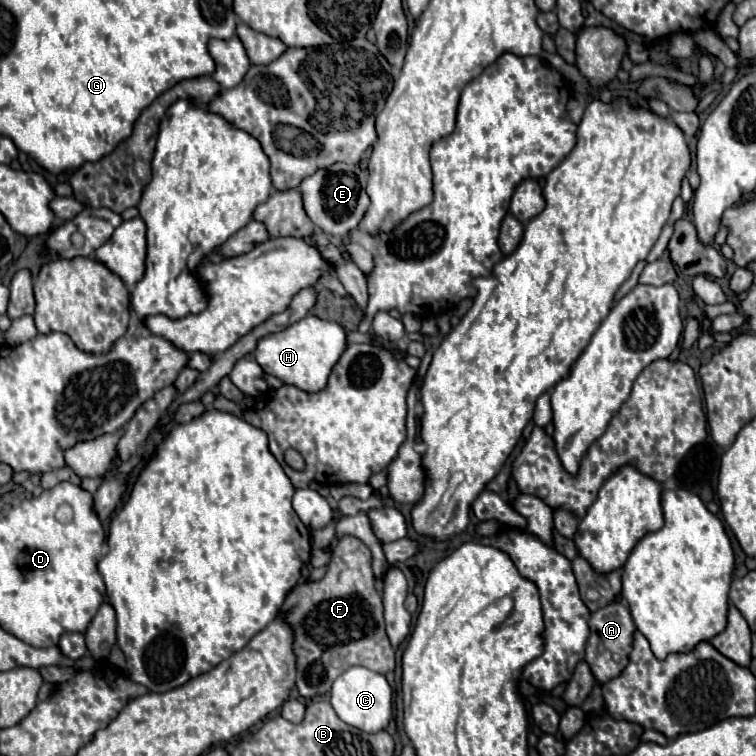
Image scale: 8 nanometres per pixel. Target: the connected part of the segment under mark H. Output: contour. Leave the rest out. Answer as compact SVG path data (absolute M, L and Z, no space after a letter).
M306 315L298 323L288 325L278 333L262 337L252 355L256 363L264 369L264 373L278 377L286 385L296 385L302 391L314 393L326 387L328 375L344 349L346 349L346 331L338 323Z

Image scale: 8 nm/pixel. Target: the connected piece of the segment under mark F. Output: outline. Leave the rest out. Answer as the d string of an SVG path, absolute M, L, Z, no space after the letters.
M344 535L334 549L326 575L320 581L308 581L298 585L280 607L280 615L290 625L294 635L292 649L296 655L296 689L304 699L326 695L332 687L332 681L352 665L362 665L382 675L394 671L394 647L386 635L382 599L374 587L374 573L370 561L370 549L360 539Z

